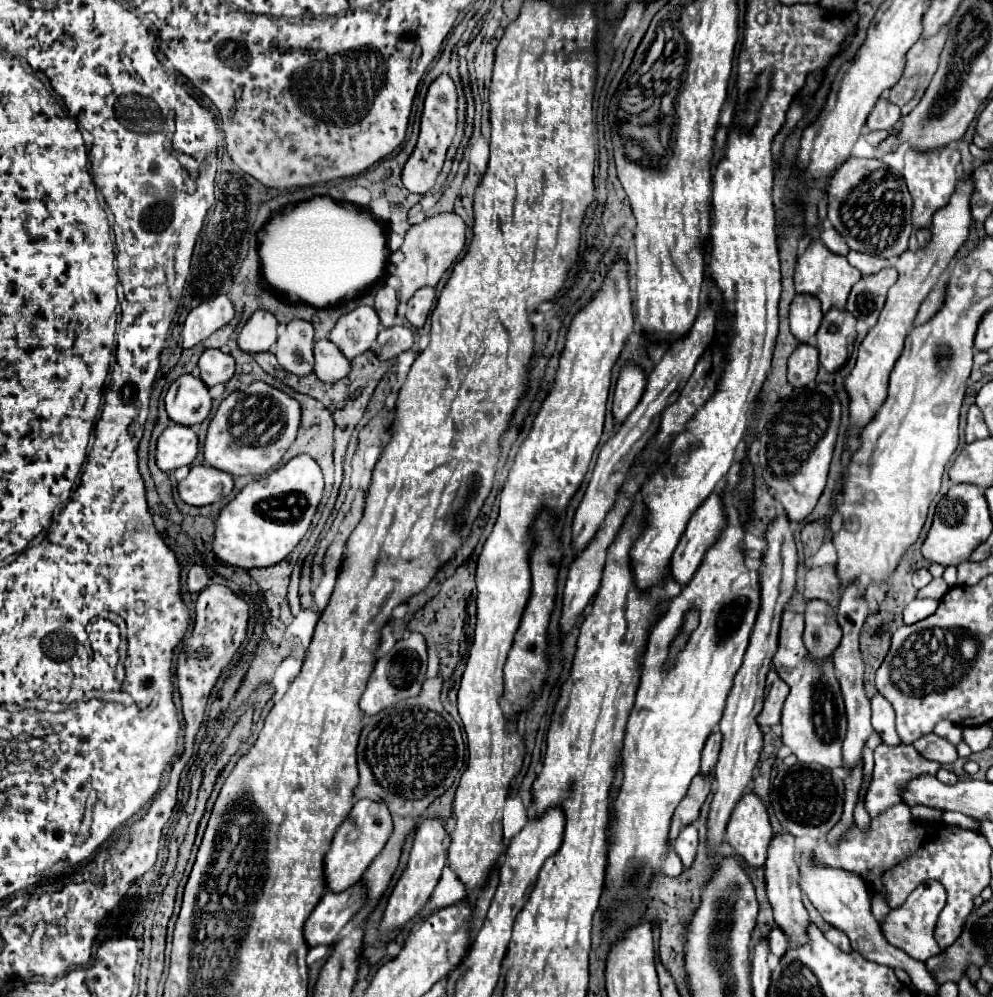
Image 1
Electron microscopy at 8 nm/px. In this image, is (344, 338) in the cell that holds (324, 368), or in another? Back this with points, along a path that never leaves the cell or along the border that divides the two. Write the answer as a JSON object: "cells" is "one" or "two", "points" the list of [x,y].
{"cells":"two","points":[[329,339],[333,344],[337,345],[337,348],[343,352],[347,360],[351,361]]}

